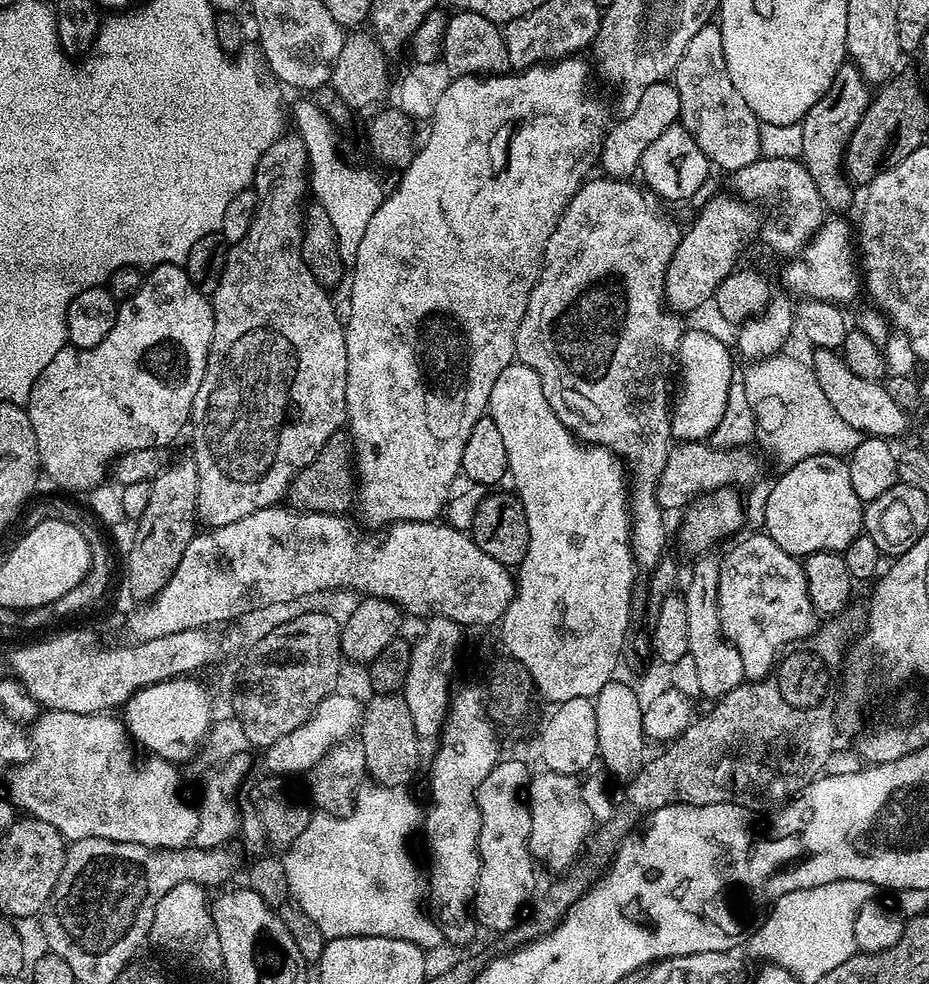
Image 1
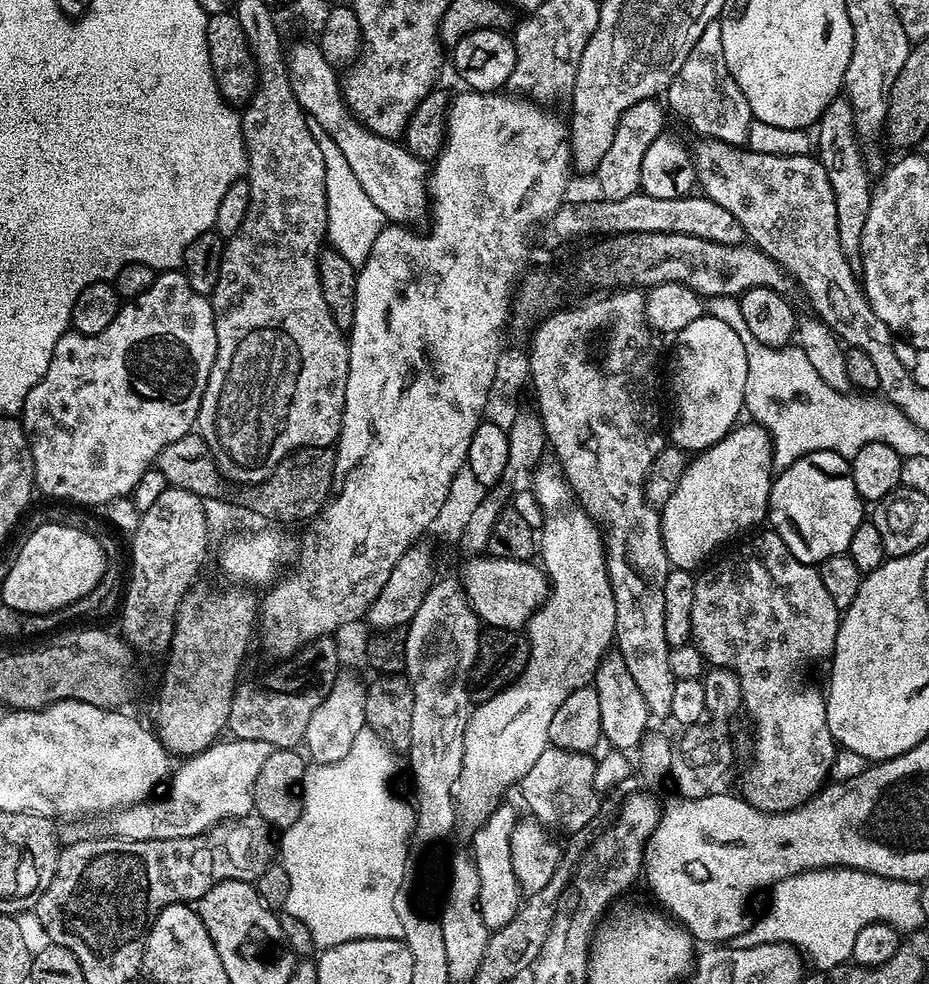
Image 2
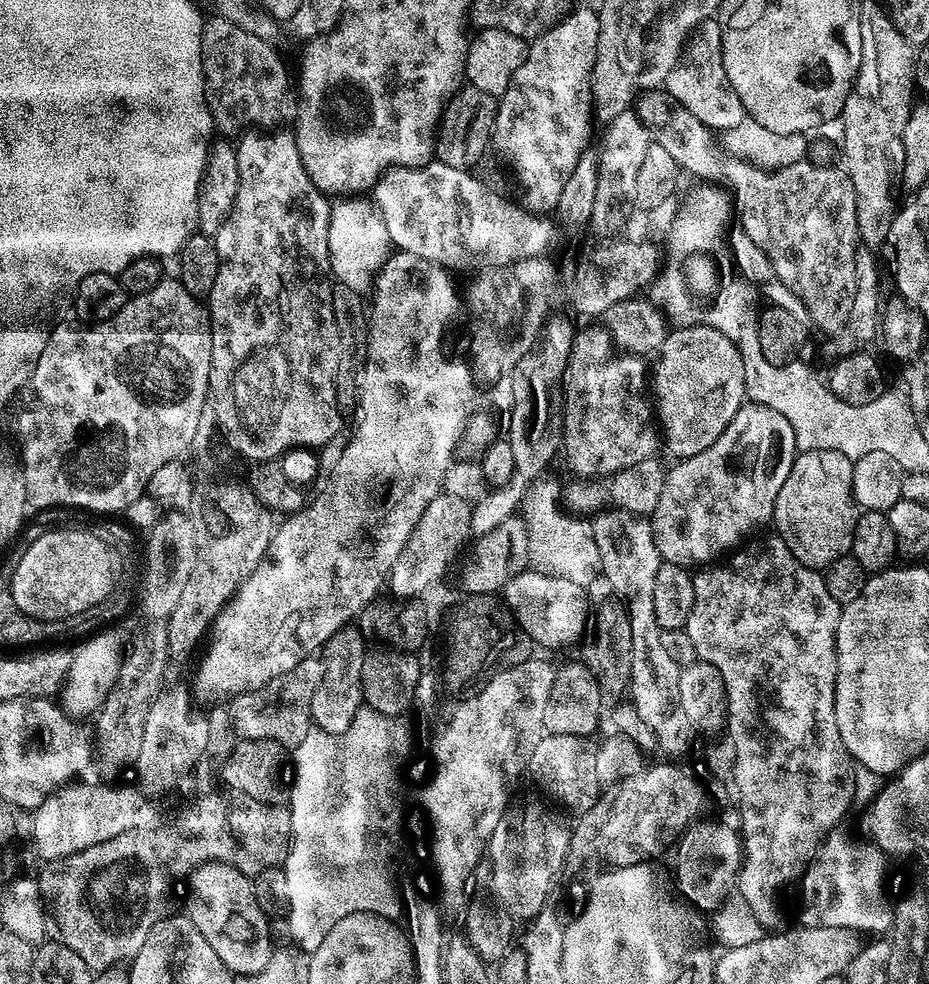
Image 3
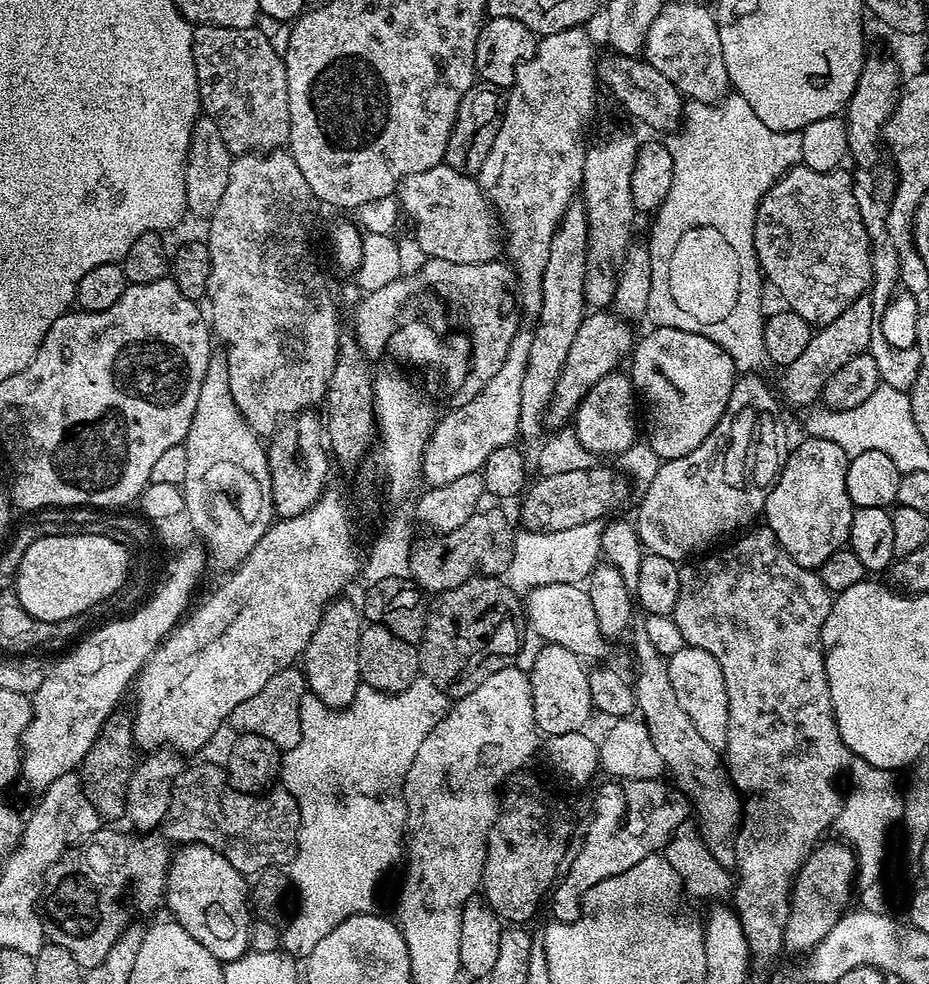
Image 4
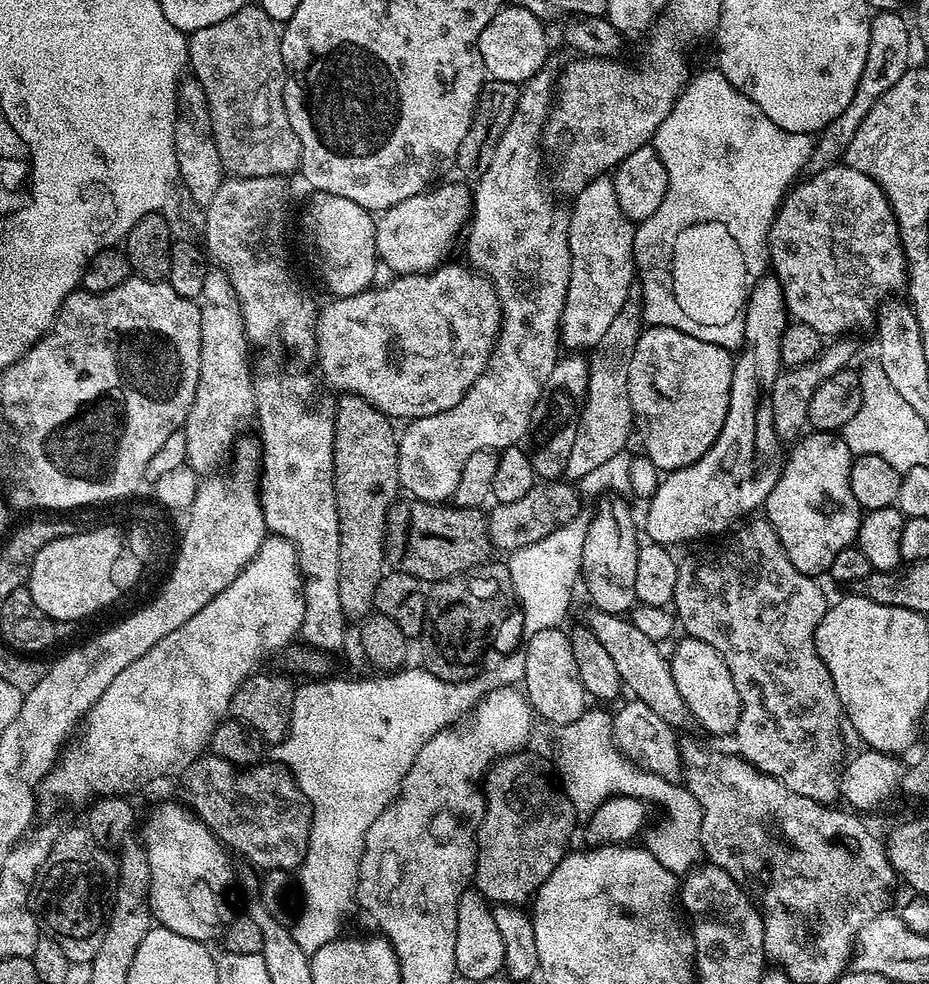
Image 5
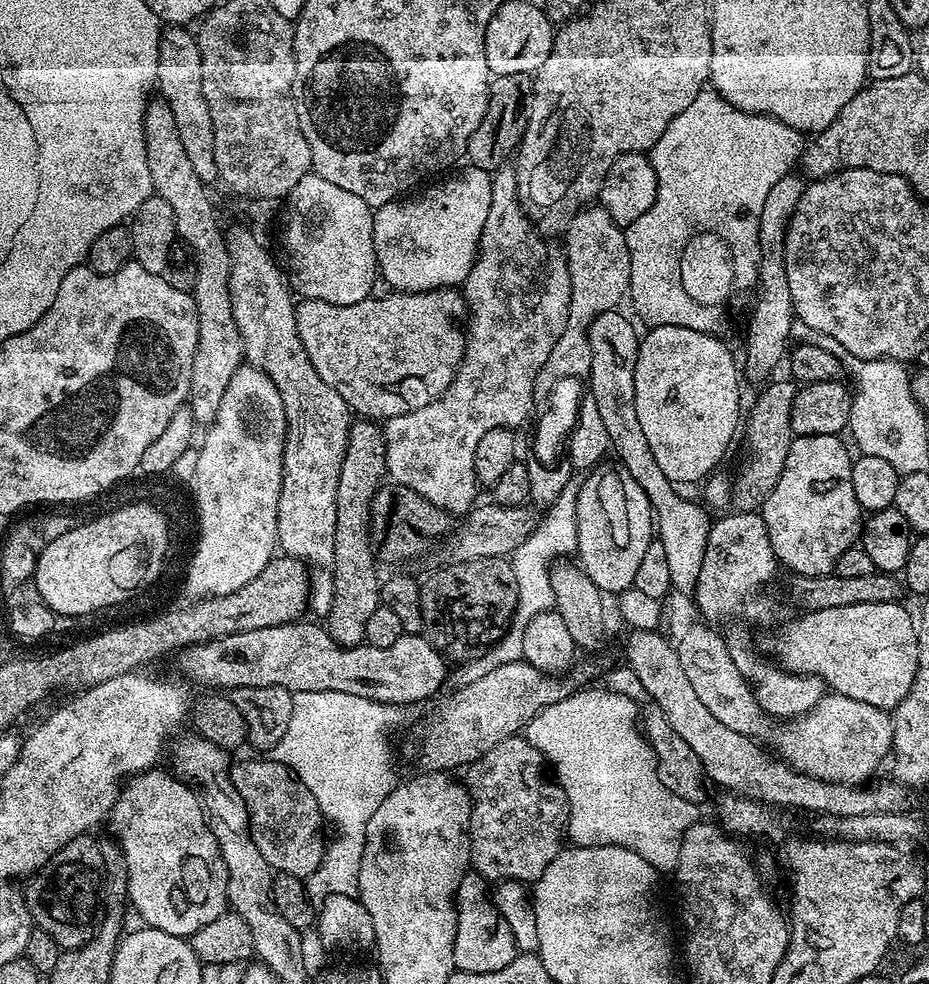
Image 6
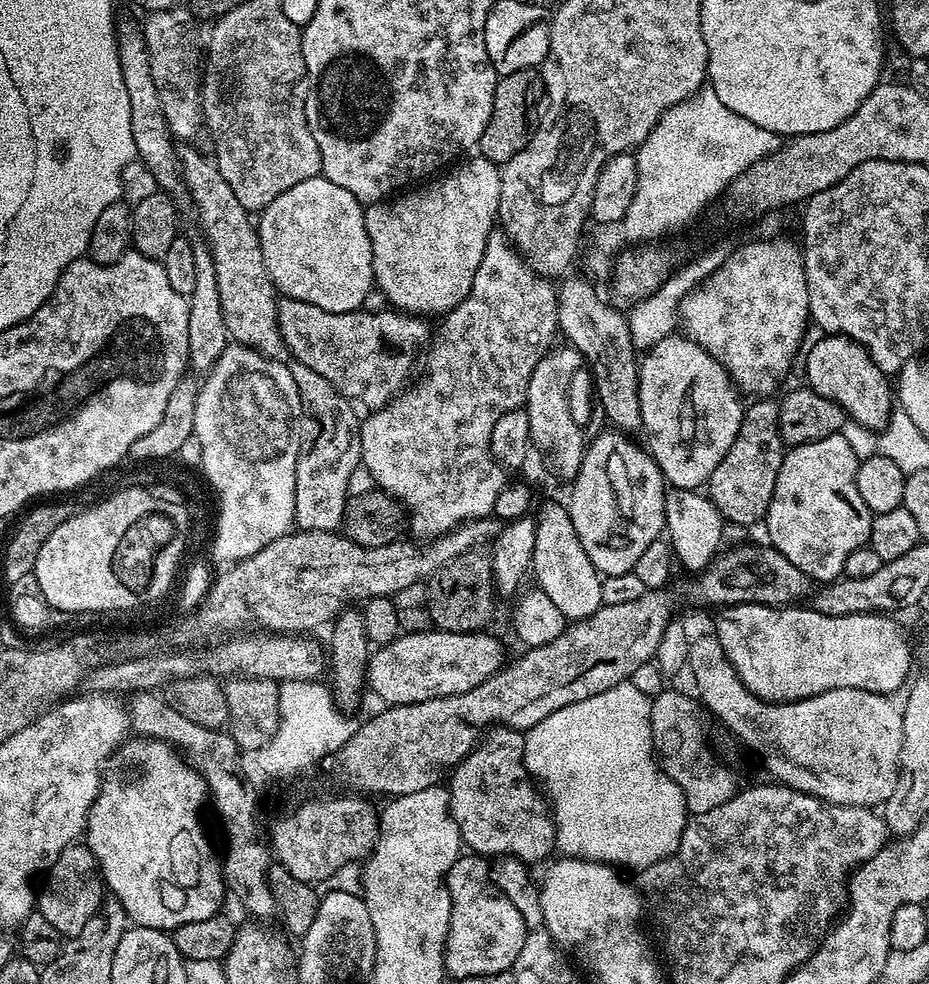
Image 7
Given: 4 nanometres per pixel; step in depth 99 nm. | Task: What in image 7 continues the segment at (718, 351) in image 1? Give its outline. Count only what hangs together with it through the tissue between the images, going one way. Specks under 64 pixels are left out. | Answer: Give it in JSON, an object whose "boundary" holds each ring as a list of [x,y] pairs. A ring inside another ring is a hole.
{"boundary":[[[683,334],[662,338],[653,348],[643,353],[638,367],[640,428],[648,439],[647,451],[671,487],[703,489],[710,474],[718,470],[718,462],[722,462],[730,446],[734,446],[734,438],[738,438],[738,426],[742,426],[745,409],[745,405],[740,404],[741,393],[729,378],[728,371],[709,352],[702,350],[702,346],[698,346]]]}

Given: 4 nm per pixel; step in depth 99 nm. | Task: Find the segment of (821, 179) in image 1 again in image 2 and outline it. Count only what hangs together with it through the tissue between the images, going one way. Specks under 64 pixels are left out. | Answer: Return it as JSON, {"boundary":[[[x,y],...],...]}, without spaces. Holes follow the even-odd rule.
{"boundary":[[[847,98],[832,100],[830,106],[826,106],[826,110],[821,114],[815,129],[814,152],[826,170],[826,178],[830,178],[830,187],[834,189],[834,204],[838,206],[838,242],[842,246],[842,254],[846,254],[850,270],[857,274],[864,271],[860,239],[872,201],[870,180],[868,184],[870,169],[865,153],[860,153],[860,143],[862,140],[856,130],[856,119],[850,102]]]}

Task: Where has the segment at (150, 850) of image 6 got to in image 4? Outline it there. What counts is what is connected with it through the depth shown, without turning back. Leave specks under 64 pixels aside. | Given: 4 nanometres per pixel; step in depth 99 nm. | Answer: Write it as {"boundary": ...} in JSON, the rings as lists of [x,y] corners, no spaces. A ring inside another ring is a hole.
{"boundary":[[[184,844],[177,847],[168,865],[168,887],[166,889],[166,908],[170,911],[171,919],[181,924],[214,958],[222,962],[238,959],[249,951],[249,925],[250,925],[250,884],[243,872],[234,870],[222,854],[218,854],[205,844]]]}

